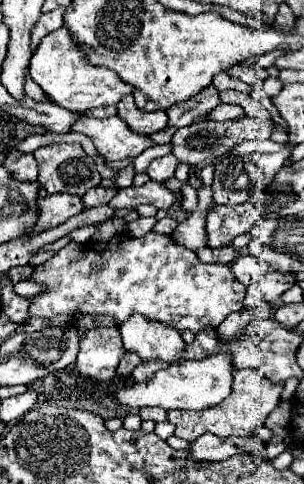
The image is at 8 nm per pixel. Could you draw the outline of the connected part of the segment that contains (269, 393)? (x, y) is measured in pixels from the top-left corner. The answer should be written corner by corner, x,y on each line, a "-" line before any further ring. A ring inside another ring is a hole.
236,369
234,385
230,397
226,397
220,405
204,409
204,411
168,411
168,421
176,427
174,435
186,441
194,441
204,433
214,433
218,437
246,437
252,435
260,425
266,423
270,411
278,405
282,395
282,385
274,385
264,379
264,375
256,369

